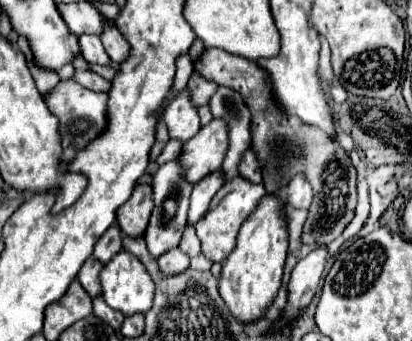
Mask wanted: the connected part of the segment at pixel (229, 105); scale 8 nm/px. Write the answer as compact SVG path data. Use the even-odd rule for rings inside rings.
M218 88L216 90L216 94L210 98L210 110L212 110L214 118L226 120L228 128L230 128L230 148L228 148L224 164L222 164L222 170L226 172L226 180L230 180L230 178L238 176L238 162L250 146L250 110L246 108L242 96L230 88Z

